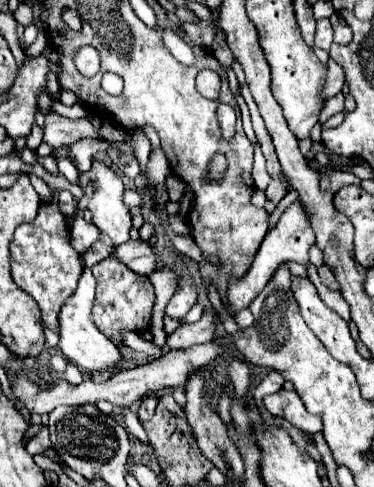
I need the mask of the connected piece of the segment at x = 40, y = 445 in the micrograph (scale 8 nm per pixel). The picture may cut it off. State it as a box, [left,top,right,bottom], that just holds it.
[27,426,53,456]

